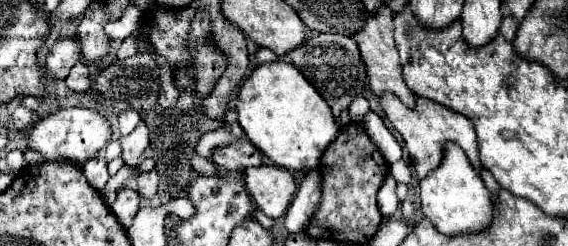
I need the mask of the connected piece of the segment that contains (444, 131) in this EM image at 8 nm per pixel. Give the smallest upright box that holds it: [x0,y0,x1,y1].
[380,95,482,179]

